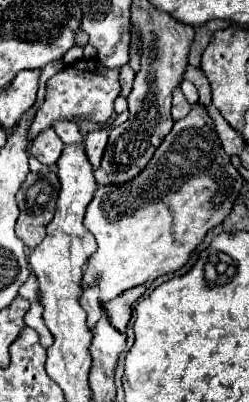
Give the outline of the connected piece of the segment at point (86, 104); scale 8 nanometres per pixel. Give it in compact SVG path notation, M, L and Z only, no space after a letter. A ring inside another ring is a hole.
M83 57L67 65L63 71L59 71L55 77L47 81L47 99L35 115L35 121L29 129L29 141L35 139L39 131L51 127L55 119L77 121L81 117L81 119L91 119L99 125L105 125L113 115L113 101L119 93L121 93L119 69L107 69L95 57L91 59Z

